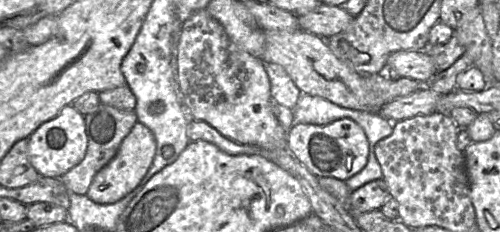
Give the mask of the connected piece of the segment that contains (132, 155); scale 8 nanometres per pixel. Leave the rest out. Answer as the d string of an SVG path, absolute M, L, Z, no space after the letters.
M137 122L121 143L116 156L94 176L87 196L99 204L113 204L133 191L148 172L156 153L156 140L144 124Z

